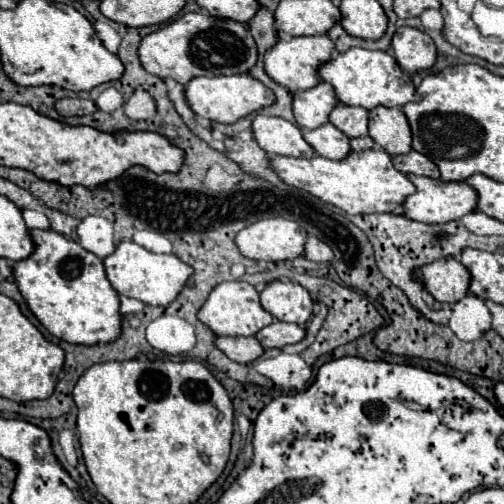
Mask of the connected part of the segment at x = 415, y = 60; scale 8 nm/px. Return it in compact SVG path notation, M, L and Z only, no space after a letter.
M410 26L396 30L390 48L400 70L408 74L426 70L436 62L436 46L432 44L432 38Z

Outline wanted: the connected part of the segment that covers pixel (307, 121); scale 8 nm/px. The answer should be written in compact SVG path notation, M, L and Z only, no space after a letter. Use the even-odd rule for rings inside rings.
M318 82L310 90L292 94L292 112L300 128L318 128L328 122L330 110L336 106L336 96L330 84Z

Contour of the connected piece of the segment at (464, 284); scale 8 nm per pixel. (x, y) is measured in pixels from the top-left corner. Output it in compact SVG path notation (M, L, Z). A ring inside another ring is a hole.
M440 258L426 266L414 268L414 280L422 282L424 288L438 300L454 304L468 294L470 272L454 258Z

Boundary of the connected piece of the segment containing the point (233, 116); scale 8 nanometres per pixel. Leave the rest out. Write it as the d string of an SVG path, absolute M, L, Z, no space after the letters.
M248 74L192 78L186 84L184 96L196 116L202 116L202 118L208 118L210 122L220 122L220 124L232 124L232 122L236 122L264 106L270 106L274 102L272 92L262 82L258 82L256 78L252 78Z

